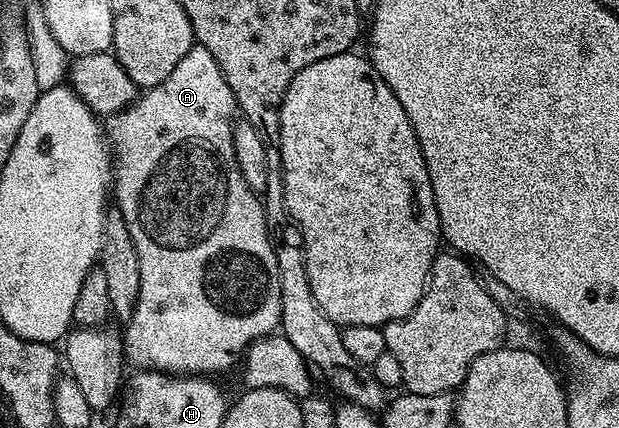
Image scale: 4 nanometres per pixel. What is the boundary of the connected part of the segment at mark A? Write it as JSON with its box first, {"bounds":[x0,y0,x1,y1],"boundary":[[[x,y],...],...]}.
{"bounds":[108,45,280,376],"boundary":[[[195,45],[172,68],[172,76],[160,84],[143,89],[134,103],[126,110],[109,119],[108,142],[112,147],[112,194],[118,197],[116,208],[132,232],[132,244],[136,244],[136,256],[140,256],[140,296],[134,305],[134,314],[125,323],[122,334],[122,348],[127,363],[138,370],[160,370],[163,374],[183,376],[218,376],[234,365],[250,349],[250,345],[261,338],[269,338],[280,326],[280,268],[276,264],[276,252],[272,252],[270,233],[266,227],[266,208],[263,199],[244,184],[240,168],[236,168],[236,152],[232,152],[234,143],[234,124],[236,121],[236,103],[220,64],[212,60],[208,48]]]}

